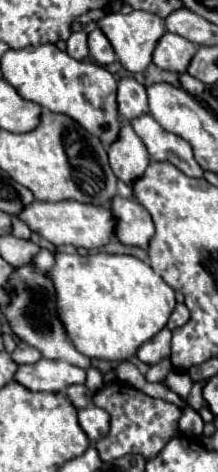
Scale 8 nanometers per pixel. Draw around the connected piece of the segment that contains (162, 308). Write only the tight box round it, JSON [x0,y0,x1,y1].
[48,251,176,361]

